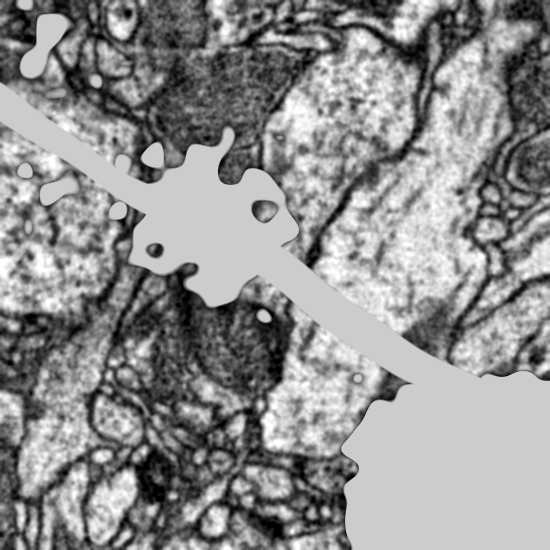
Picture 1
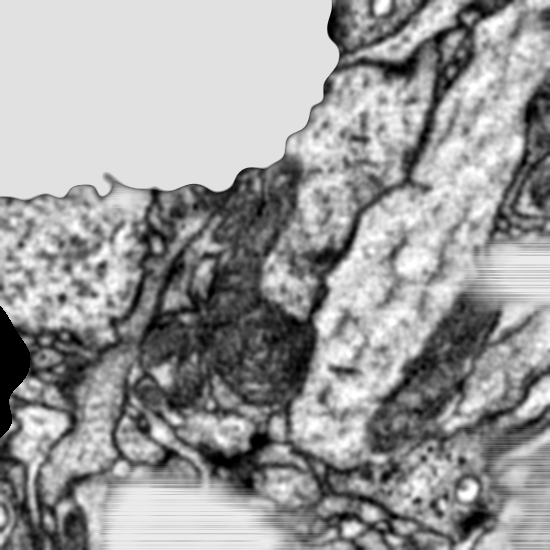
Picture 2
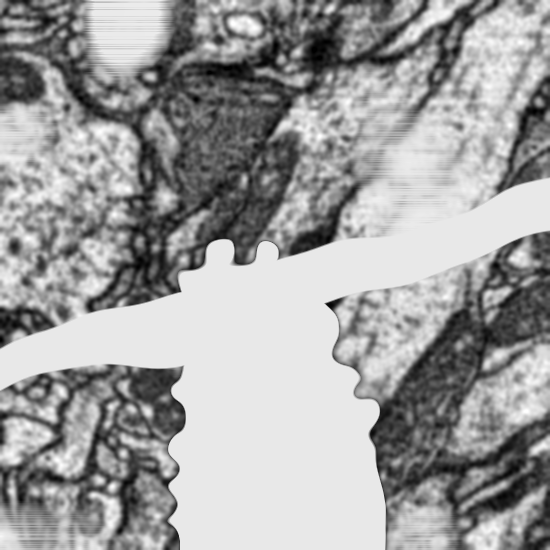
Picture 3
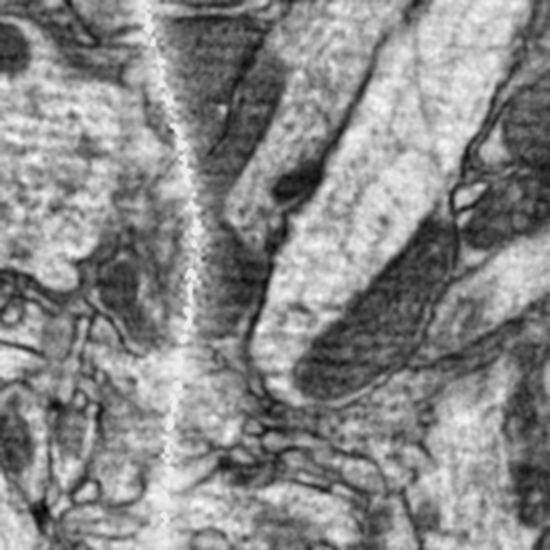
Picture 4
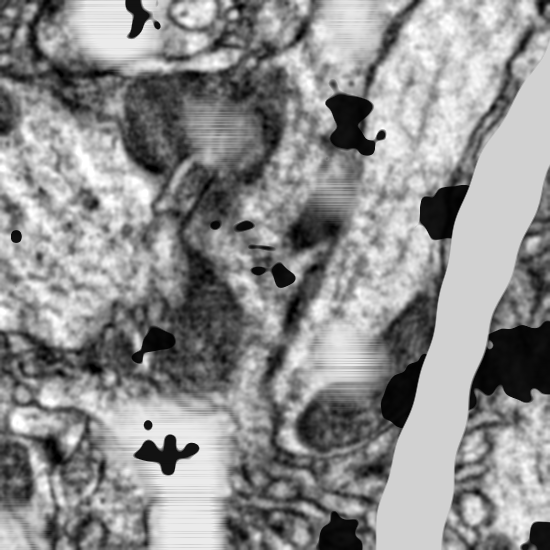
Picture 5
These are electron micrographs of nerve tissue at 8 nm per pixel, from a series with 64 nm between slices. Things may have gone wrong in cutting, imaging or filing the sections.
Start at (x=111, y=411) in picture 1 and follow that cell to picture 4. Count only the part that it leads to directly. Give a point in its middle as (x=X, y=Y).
(x=86, y=385)

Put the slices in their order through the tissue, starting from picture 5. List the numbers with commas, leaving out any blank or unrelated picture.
5, 4, 3, 2, 1

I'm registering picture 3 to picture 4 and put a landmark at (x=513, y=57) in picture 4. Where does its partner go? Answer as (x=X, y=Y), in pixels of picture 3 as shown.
(x=532, y=117)

